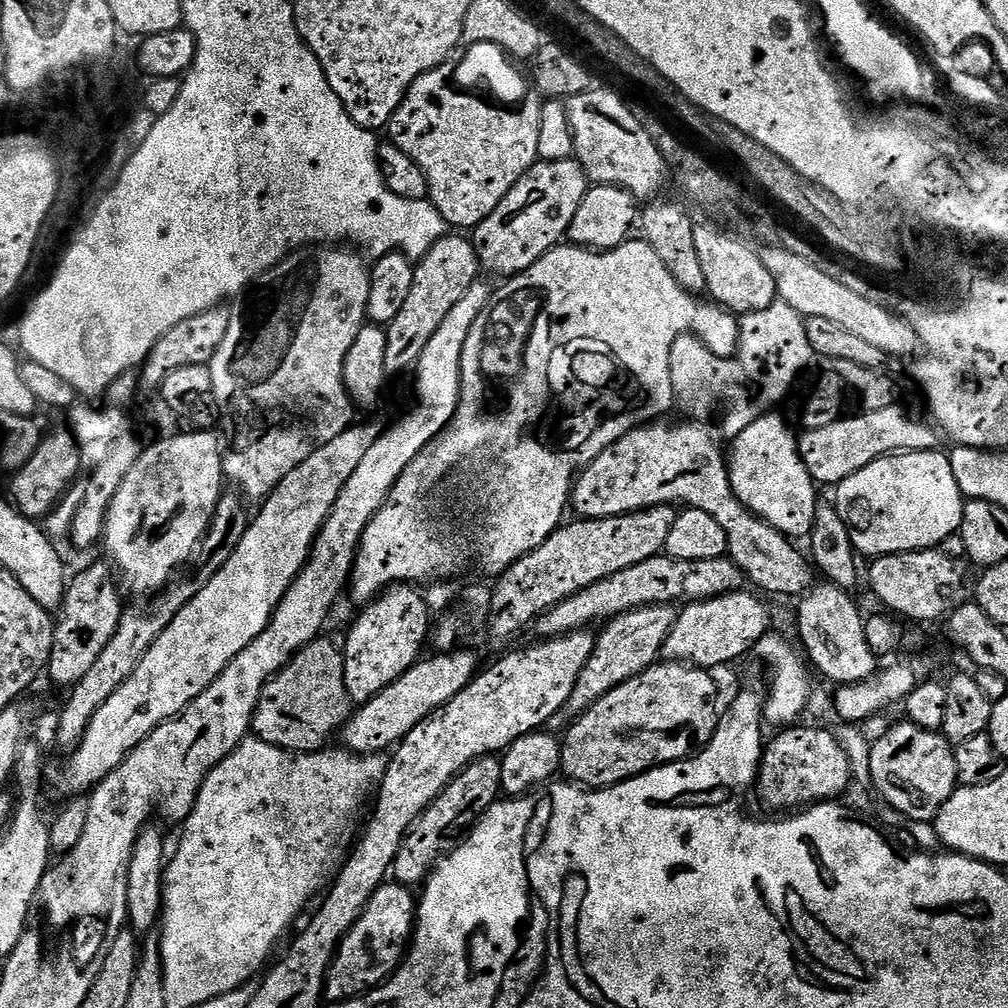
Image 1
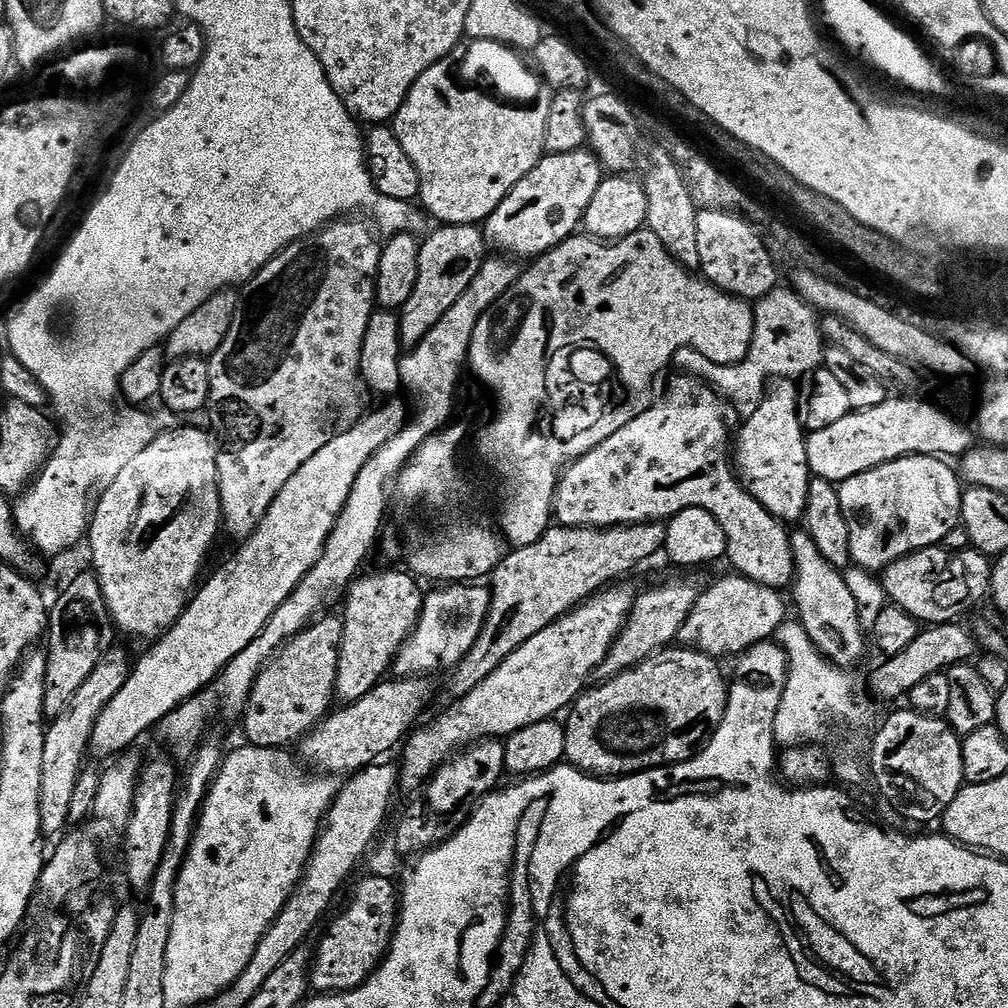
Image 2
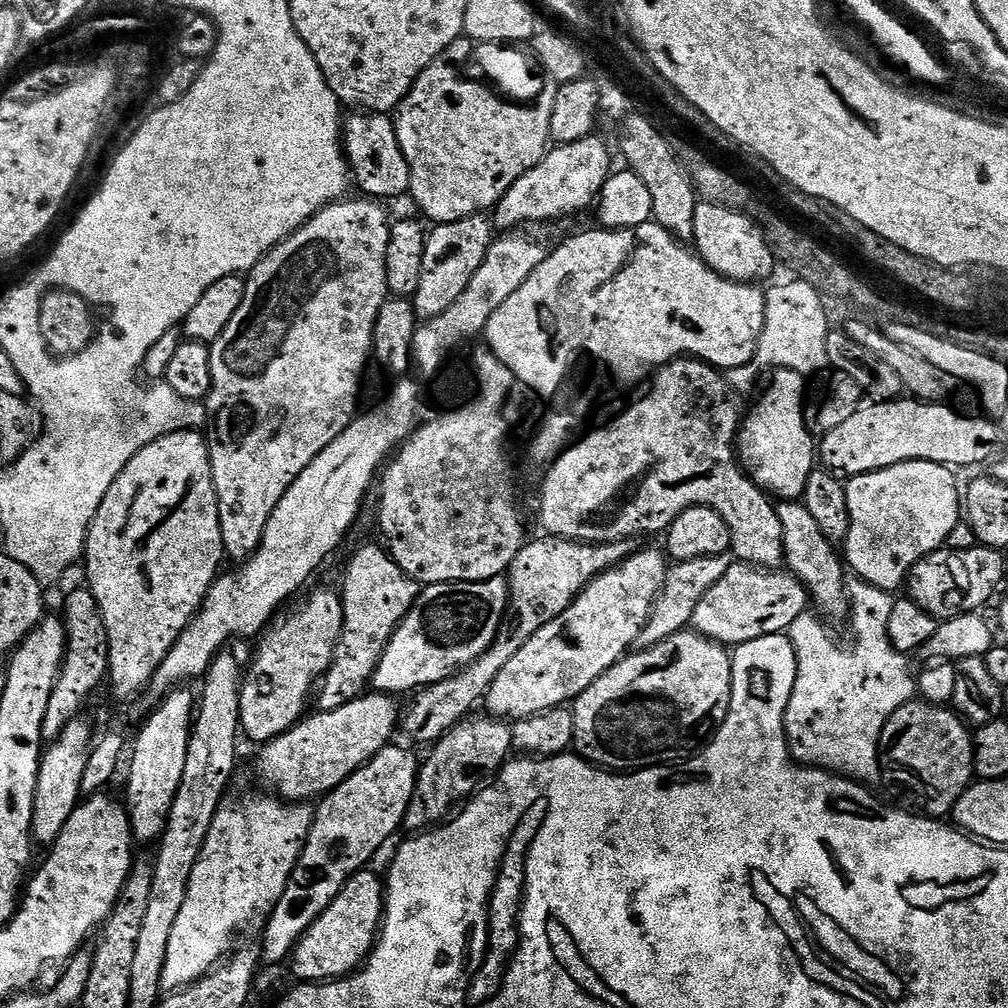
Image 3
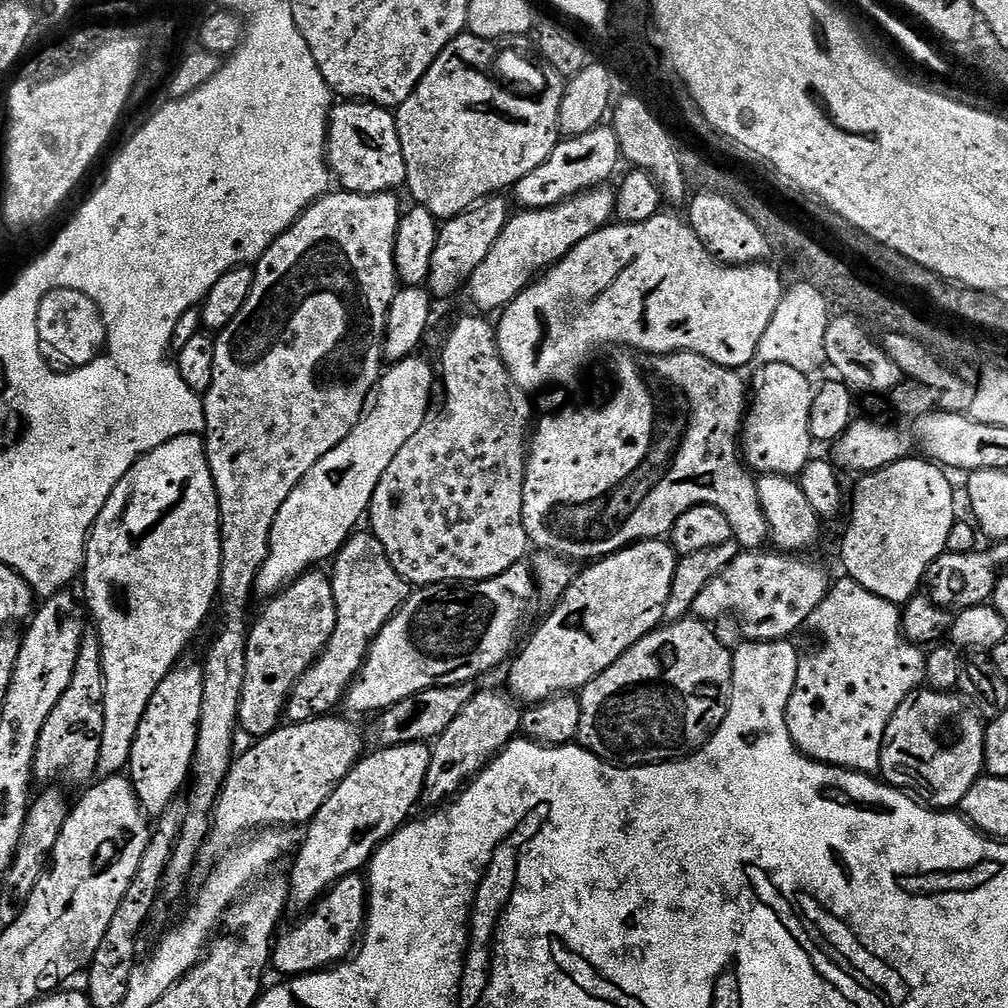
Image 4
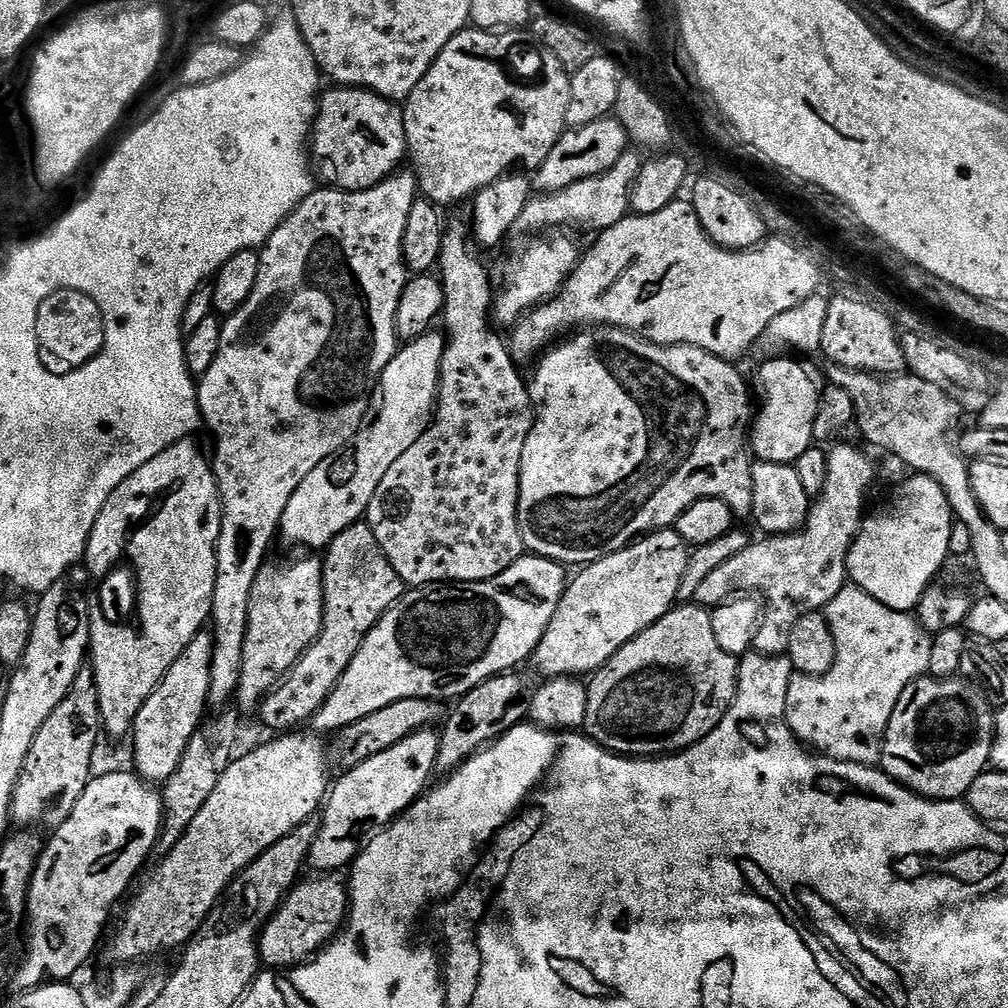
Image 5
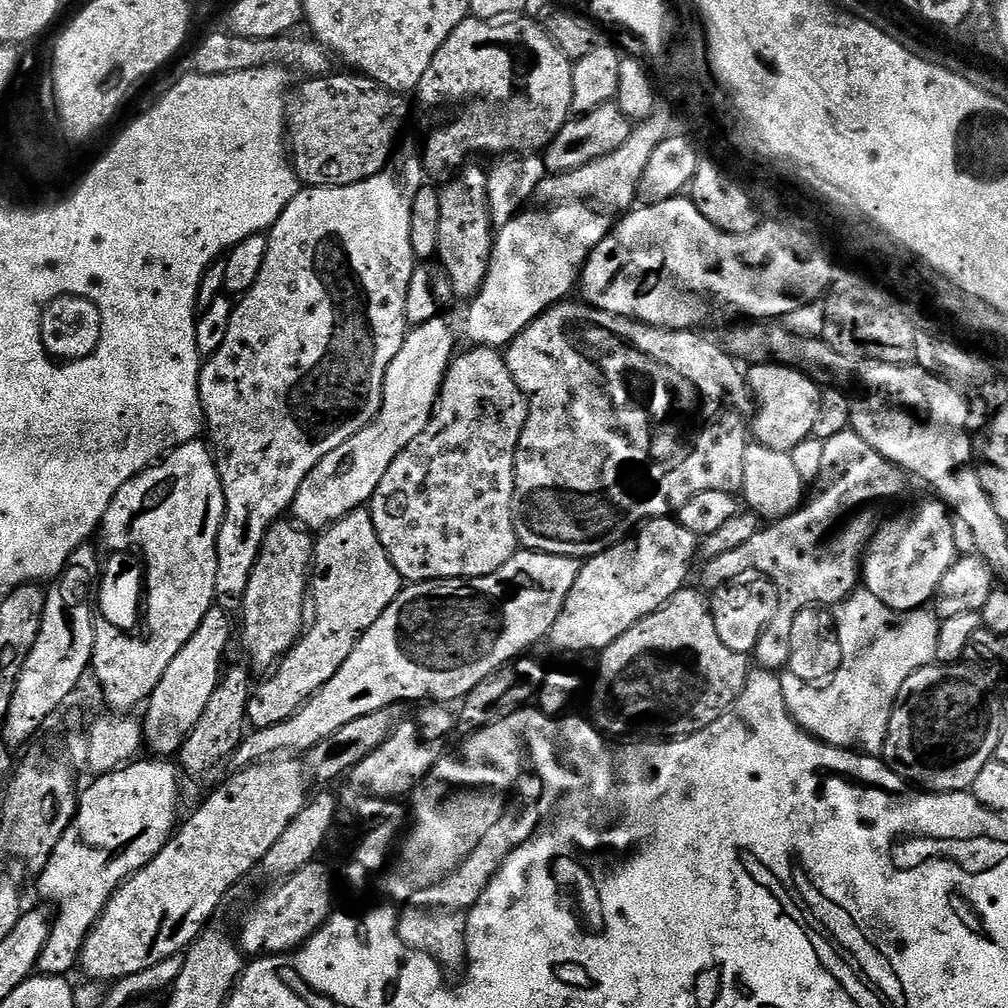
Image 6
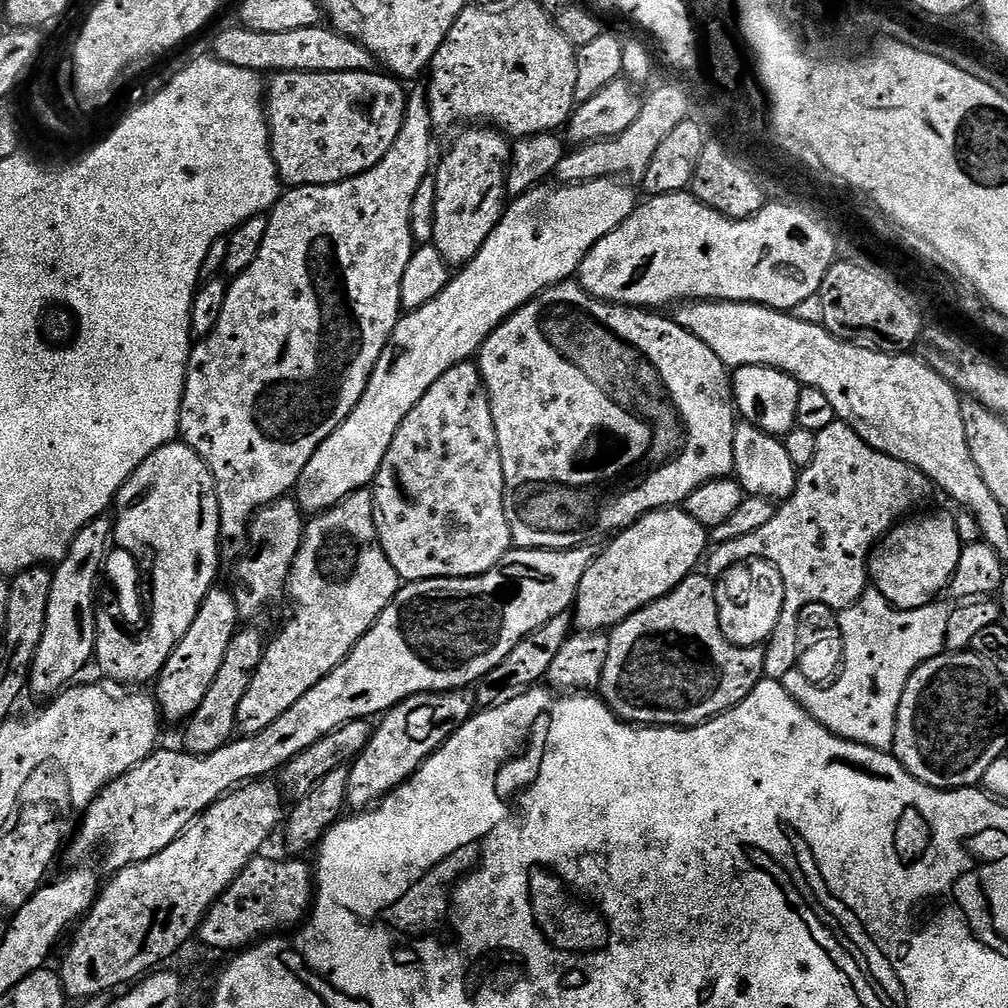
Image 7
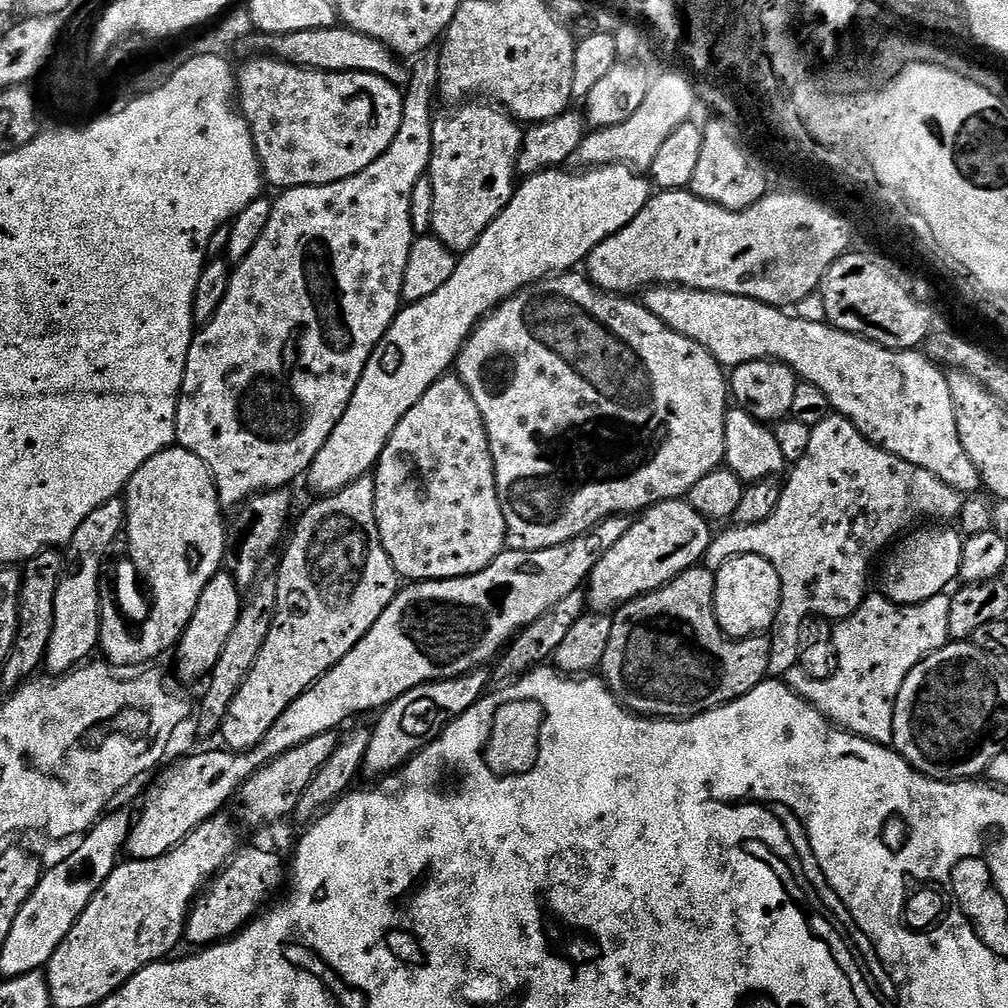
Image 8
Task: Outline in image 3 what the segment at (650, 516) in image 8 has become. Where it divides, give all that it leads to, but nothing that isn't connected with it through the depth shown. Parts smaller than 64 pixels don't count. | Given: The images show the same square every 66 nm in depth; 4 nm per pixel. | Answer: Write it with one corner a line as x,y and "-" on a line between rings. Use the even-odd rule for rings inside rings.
652,548
645,552
633,552
632,556
622,561
618,567
611,568
590,581
574,603
566,606
566,610
562,610
562,614
554,618
554,622
546,622
546,626
542,626
542,630
538,630
538,634
534,634
534,638
530,638
530,642
526,642
526,646
522,646
522,650
518,650
518,654
510,658
510,662
506,662
502,674
494,678
492,689
486,697
486,705
488,704
492,711
489,713
505,722
515,722
528,716
537,716
551,708
567,705
578,699
598,677
606,674
610,666
629,655
638,634
642,632
652,613
652,603
658,598
670,567
665,553
660,552
655,552

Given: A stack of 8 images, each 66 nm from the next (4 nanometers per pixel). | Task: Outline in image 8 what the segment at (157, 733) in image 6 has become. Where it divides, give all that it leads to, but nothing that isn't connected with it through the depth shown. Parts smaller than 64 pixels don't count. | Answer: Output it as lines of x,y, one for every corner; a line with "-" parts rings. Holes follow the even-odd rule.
221,570
206,582
202,590
202,598
198,598
198,606
194,609
194,618
190,618
190,626
182,634
178,647
175,649
176,668
184,680
200,680
212,673
218,658
222,658
222,649
238,623
238,614
242,603
242,589
236,583
231,571

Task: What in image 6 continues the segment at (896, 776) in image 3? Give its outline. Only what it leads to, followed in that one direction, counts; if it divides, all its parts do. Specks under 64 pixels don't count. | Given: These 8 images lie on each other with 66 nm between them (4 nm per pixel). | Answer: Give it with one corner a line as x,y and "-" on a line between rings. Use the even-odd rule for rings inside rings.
967,662
934,663
922,670
914,670
914,674
906,678
902,690
898,690
896,705
890,714
883,759
899,776
921,789
930,792
969,791
982,766
994,759
1002,730
1006,727
1004,708
999,698
992,681

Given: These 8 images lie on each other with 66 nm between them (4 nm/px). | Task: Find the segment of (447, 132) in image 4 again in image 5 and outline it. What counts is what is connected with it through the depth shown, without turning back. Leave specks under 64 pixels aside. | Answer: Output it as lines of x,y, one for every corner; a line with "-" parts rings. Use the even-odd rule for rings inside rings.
475,26
465,28
463,32
459,32
454,38
450,38
450,42
446,42
442,54
438,54
438,58
432,63
430,70
426,70
422,82
418,82
418,86
414,86
414,90
407,100
403,101
404,129
408,143
406,160
409,165
412,163
410,171
416,177
416,187
423,199
430,200
437,206
445,206
444,204
456,204
459,200
466,199
467,196
468,199
475,197
476,193
481,192
486,186
490,186
490,182
494,182
499,176
506,176
509,172
519,168
524,170
539,168
542,162
546,162
550,150
554,150
558,138
562,138
562,134
568,128
566,106
570,104
570,82
572,81
569,69
564,68
562,62
558,62
558,58
548,54
545,55
542,62
542,70
538,80
535,82
517,82
513,79
506,67
506,61
512,47
525,43
526,36
523,36
524,34
520,30
504,30
493,35
491,31
481,30

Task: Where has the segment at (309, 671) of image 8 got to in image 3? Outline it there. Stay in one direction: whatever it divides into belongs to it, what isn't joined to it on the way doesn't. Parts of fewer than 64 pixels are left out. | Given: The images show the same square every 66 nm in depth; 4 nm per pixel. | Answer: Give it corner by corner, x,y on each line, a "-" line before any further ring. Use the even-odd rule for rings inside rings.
377,544
358,549
348,560
344,588
340,592
340,601
344,603
344,629
332,655
332,665
314,696
315,707
321,712
338,710
338,706
346,706
346,702
365,695
396,627
406,618
422,591
421,585
411,580

